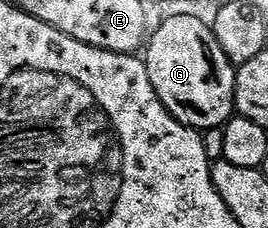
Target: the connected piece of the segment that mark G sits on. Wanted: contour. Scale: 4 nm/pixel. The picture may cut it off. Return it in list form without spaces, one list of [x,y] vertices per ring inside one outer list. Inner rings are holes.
[[[194,16],[172,17],[151,34],[143,50],[143,61],[147,68],[147,76],[151,76],[151,88],[155,88],[167,112],[175,116],[175,120],[179,120],[184,126],[204,132],[224,127],[225,123],[234,117],[233,97],[237,72],[233,63],[227,60],[227,56],[219,48],[212,26],[195,20]]]

